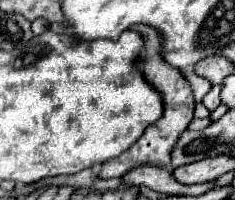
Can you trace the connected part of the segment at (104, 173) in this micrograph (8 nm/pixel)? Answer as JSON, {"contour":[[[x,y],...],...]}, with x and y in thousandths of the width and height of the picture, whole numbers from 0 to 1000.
{"contour":[[[617,215],[609,235],[609,275],[617,275],[617,315],[609,315],[609,385],[626,395],[626,415],[643,415],[643,435],[660,435],[660,455],[685,465],[694,485],[694,575],[668,615],[634,625],[617,645],[617,665],[600,675],[600,695],[540,745],[523,775],[506,775],[498,795],[472,795],[455,815],[438,815],[421,845],[404,845],[404,875],[421,895],[481,895],[481,885],[523,885],[540,855],[591,835],[591,825],[668,825],[668,835],[728,835],[728,755],[745,735],[745,715],[762,705],[770,665],[796,645],[796,625],[821,605],[821,565],[830,565],[830,485],[821,485],[821,445],[796,415],[796,395],[779,385],[779,365],[745,335],[711,335],[711,315],[694,315],[685,275],[677,275],[677,215]]]}

